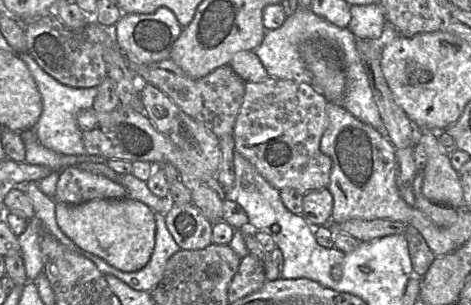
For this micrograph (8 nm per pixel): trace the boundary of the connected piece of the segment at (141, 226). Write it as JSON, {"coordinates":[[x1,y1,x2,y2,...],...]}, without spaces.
{"coordinates":[[130,197,97,199,82,204,56,202,56,220,77,246,123,272,142,269,150,260,155,246,155,211,148,205]]}

